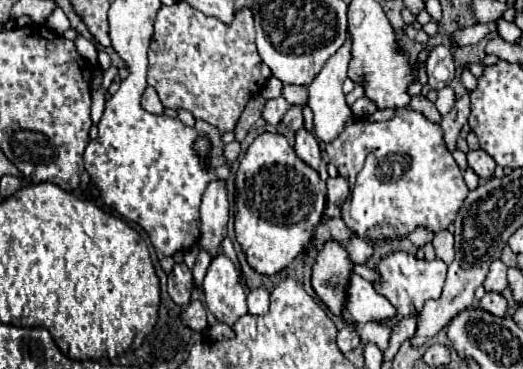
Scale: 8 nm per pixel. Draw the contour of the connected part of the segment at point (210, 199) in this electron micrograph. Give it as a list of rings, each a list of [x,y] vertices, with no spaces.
[[[214,180],[208,184],[202,206],[202,236],[200,246],[208,246],[212,250],[212,256],[220,252],[220,242],[226,236],[226,222],[228,222],[228,196],[226,196],[226,182]]]

